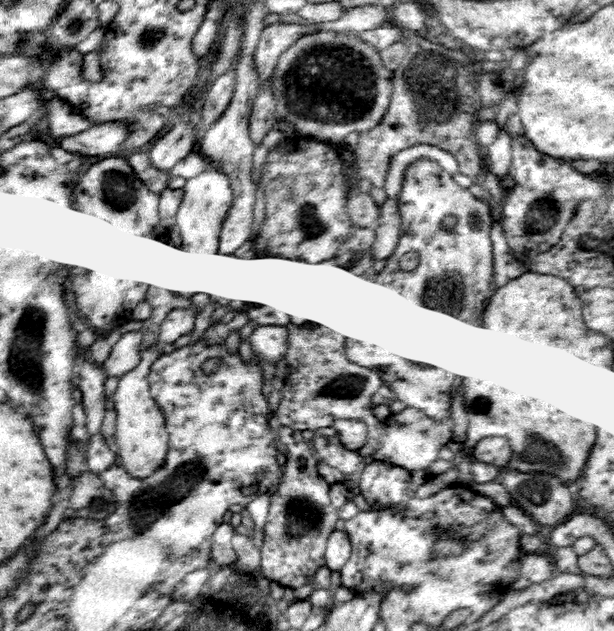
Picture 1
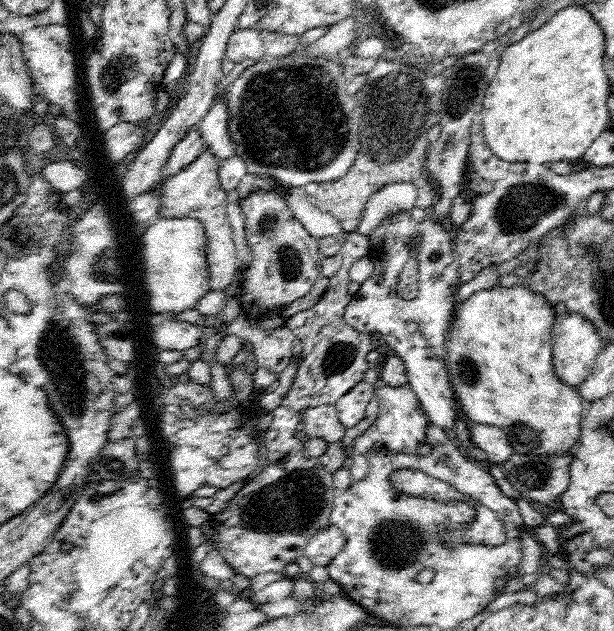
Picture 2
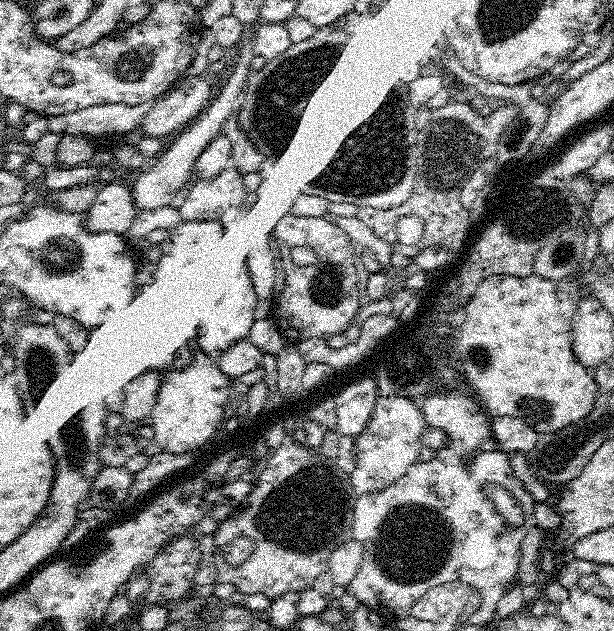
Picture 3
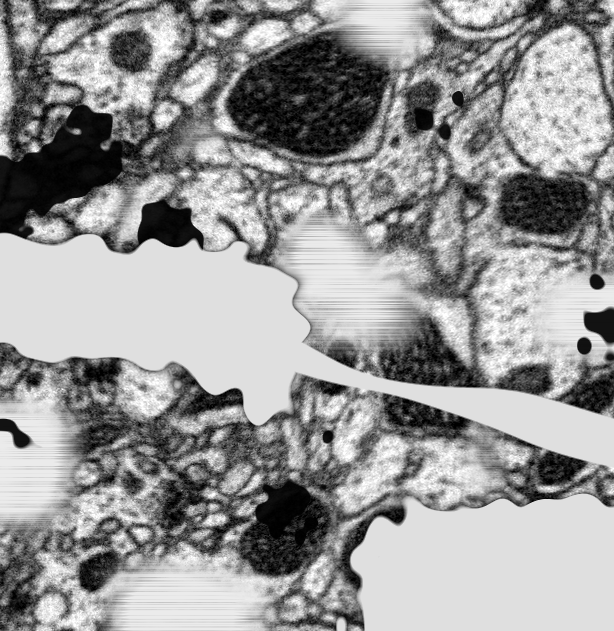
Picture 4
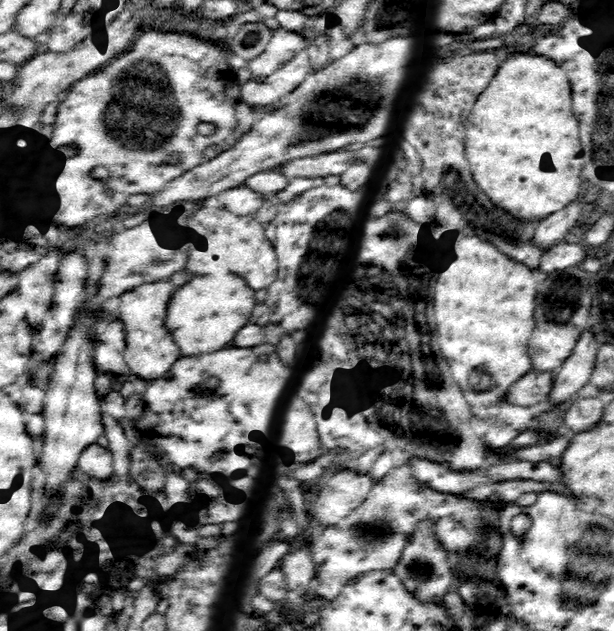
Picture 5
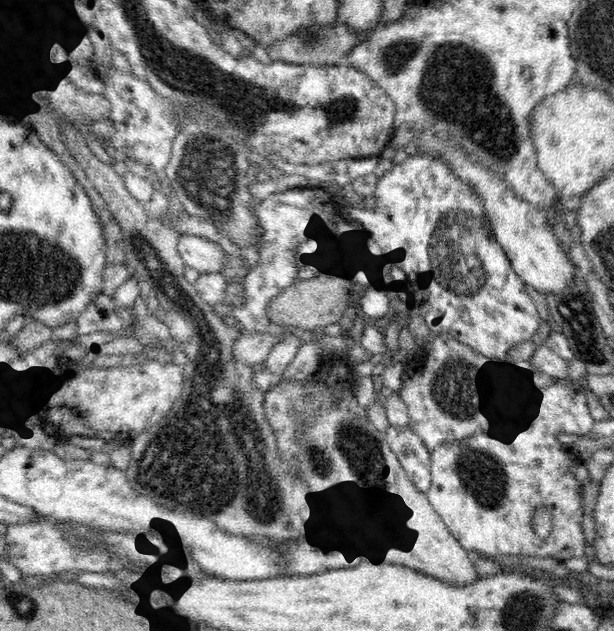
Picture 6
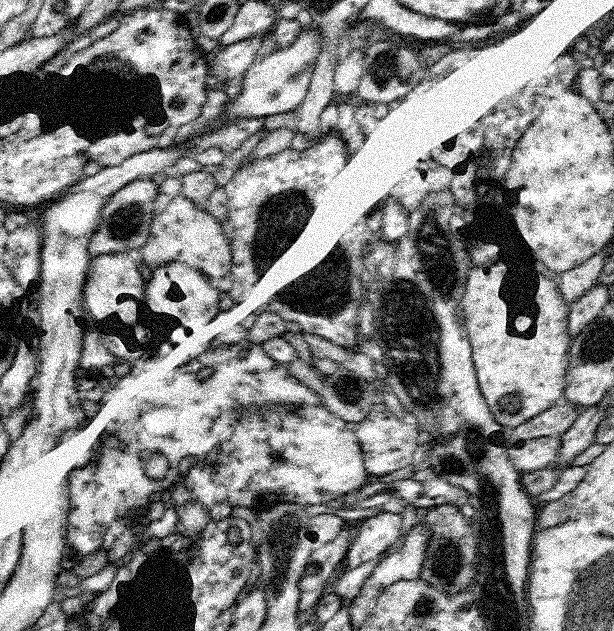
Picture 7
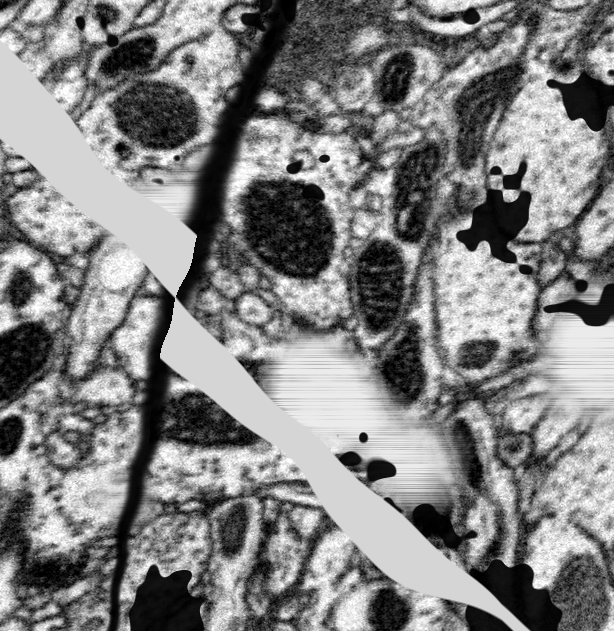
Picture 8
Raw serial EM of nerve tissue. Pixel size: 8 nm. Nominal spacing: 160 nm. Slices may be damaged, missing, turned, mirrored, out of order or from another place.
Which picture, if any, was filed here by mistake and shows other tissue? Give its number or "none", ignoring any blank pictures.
6

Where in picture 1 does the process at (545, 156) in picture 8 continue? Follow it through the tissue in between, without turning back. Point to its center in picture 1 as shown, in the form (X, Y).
(585, 96)

